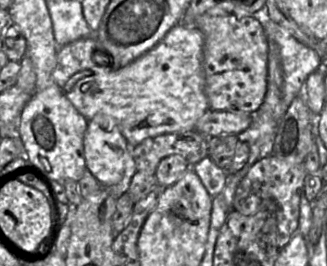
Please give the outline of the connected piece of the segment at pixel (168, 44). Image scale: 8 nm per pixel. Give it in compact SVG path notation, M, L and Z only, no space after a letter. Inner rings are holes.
M179 23L151 50L127 66L114 69L110 54L95 33L58 48L52 78L80 114L106 131L116 125L134 148L148 137L195 130L196 122L209 109L203 68L204 41L202 31L196 26Z

